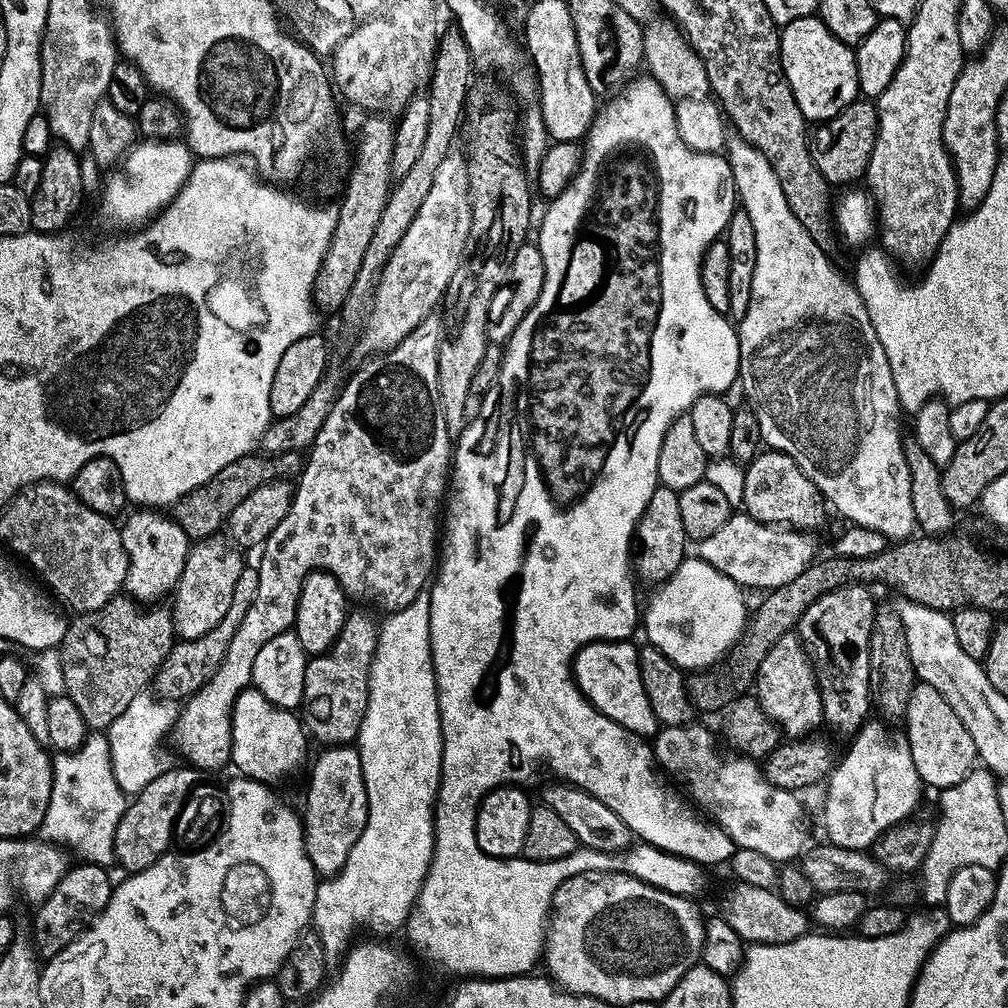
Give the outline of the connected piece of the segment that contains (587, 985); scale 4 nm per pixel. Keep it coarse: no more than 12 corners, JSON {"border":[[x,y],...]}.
{"border":[[562,882],[543,967],[609,1006],[663,1001],[704,951],[695,899]]}

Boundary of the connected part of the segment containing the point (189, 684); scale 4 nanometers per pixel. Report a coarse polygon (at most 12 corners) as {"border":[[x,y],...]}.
{"border":[[245,566],[230,610],[202,638],[172,645],[155,695],[181,701],[208,683],[242,626],[258,567]]}

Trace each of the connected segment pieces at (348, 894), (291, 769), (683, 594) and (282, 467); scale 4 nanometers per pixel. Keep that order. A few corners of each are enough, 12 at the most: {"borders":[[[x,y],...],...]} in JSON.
{"borders":[[[430,606],[385,615],[366,826],[316,885],[325,961],[405,927],[442,766]],[[254,686],[232,707],[231,767],[261,782],[309,759],[295,711]],[[685,558],[642,612],[647,643],[708,670],[750,608],[726,574]],[[300,452],[249,454],[174,505],[187,532],[215,535],[234,506],[295,477]]]}

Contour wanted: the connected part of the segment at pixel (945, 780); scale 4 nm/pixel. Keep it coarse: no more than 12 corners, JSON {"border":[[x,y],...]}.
{"border":[[917,682],[903,727],[921,781],[954,786],[974,738],[932,685]]}

